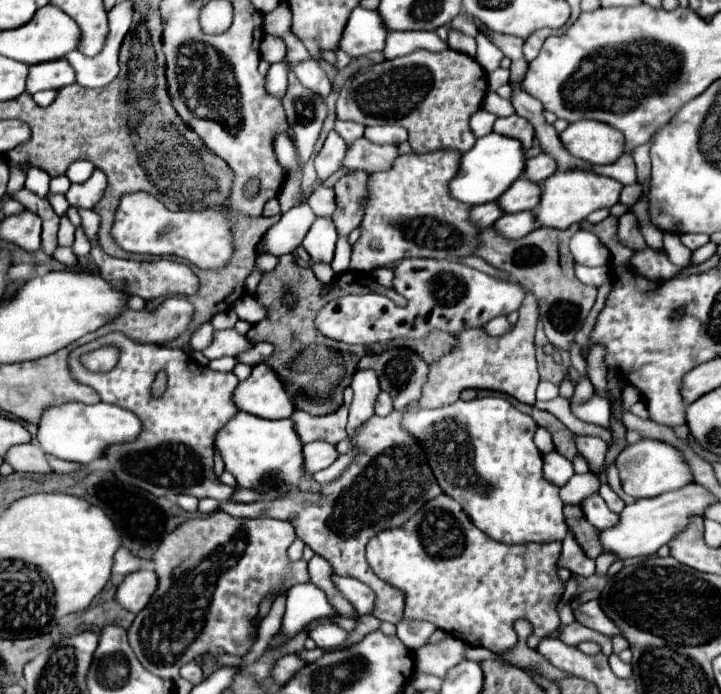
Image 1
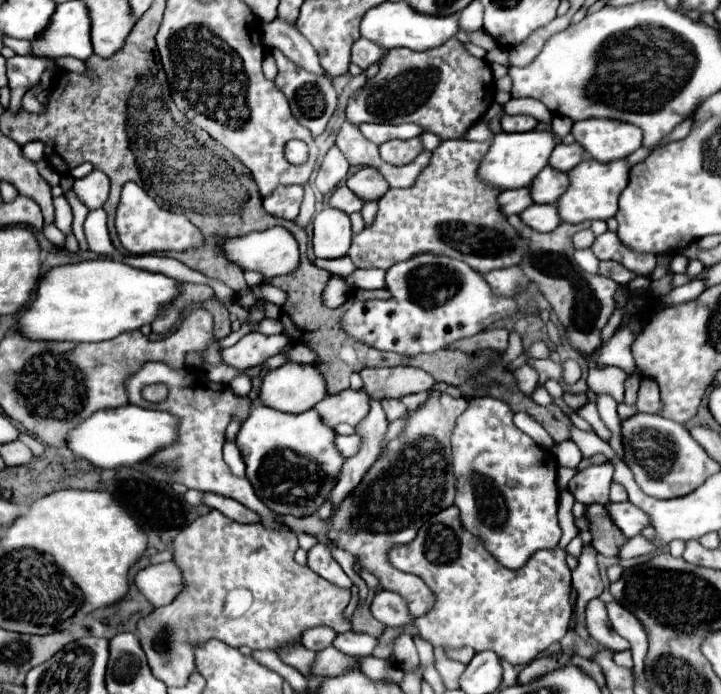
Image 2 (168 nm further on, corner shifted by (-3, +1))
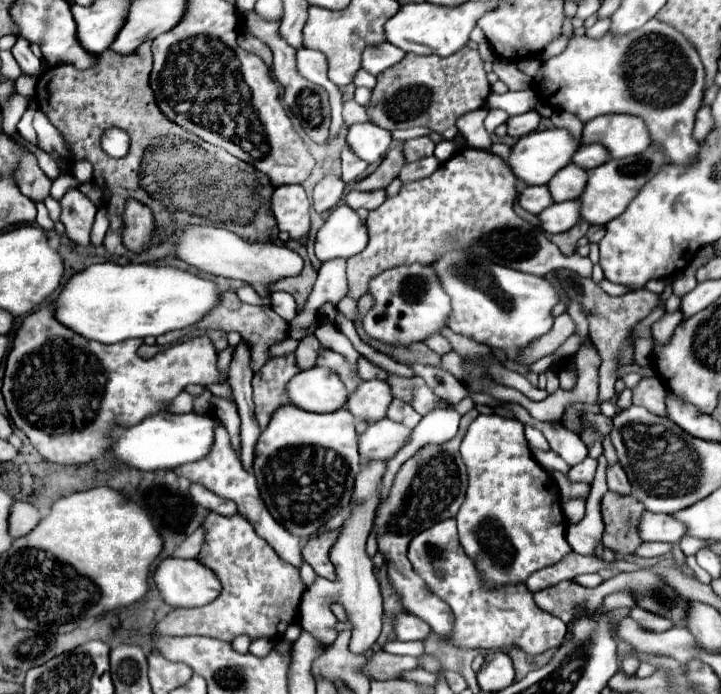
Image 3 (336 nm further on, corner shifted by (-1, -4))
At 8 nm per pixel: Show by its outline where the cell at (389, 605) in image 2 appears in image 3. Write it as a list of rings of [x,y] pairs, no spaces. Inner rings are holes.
[[[400,613],[396,617],[394,627],[396,627],[396,635],[400,641],[418,641],[430,633],[430,627],[422,619],[418,619],[416,615],[410,615],[410,613]]]

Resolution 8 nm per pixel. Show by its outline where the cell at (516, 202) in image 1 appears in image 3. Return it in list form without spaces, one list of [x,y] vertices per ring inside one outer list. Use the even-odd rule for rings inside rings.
[[[570,163],[568,167],[564,167],[562,171],[558,171],[552,181],[548,183],[554,201],[570,201],[570,199],[578,199],[586,187],[586,179],[588,179],[588,171]]]

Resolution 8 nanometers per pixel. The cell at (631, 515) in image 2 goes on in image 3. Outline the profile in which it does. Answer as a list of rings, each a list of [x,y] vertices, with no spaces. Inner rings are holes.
[[[646,511],[640,519],[640,537],[644,541],[668,541],[678,543],[686,537],[686,527],[670,515],[658,515]]]

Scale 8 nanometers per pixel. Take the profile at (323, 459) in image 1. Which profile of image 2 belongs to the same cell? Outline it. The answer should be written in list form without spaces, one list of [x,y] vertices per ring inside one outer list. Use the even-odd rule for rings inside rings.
[[[356,434],[352,436],[336,436],[336,442],[334,442],[336,450],[340,454],[344,454],[344,458],[350,458],[352,454],[358,452],[358,446],[360,446],[360,438]]]

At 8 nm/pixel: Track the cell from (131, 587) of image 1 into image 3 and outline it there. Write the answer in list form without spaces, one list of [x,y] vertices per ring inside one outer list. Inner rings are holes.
[[[164,559],[154,573],[154,583],[172,607],[200,607],[220,595],[218,577],[198,559]]]

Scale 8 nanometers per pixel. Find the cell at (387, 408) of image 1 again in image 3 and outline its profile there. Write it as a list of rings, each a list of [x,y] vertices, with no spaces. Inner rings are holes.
[[[394,399],[386,417],[392,421],[398,421],[398,423],[404,423],[406,427],[416,427],[422,419],[422,415],[418,415],[404,399]]]

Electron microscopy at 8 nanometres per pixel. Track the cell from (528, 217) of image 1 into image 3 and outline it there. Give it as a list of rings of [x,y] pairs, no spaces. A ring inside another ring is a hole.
[[[580,199],[554,203],[540,213],[542,229],[548,233],[564,233],[580,221]]]

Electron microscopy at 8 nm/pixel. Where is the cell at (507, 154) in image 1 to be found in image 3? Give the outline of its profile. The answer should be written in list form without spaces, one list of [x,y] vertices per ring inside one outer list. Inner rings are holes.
[[[546,129],[546,131],[534,131],[526,137],[522,137],[514,147],[510,155],[510,167],[512,173],[526,185],[546,185],[554,173],[558,173],[562,167],[572,163],[572,155],[582,145],[582,139],[576,139],[568,129]]]

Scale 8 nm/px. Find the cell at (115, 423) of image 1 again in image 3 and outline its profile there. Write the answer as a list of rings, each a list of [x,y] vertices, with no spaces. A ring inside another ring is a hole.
[[[156,413],[152,417],[146,417],[142,423],[134,427],[116,427],[112,431],[114,439],[112,453],[122,463],[142,471],[174,469],[204,459],[210,453],[210,447],[214,443],[214,429],[218,425],[222,425],[222,421],[212,413],[186,413],[186,415]]]

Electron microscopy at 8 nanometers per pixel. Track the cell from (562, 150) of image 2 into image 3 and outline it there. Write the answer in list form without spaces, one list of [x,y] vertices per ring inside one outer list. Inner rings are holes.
[[[592,143],[592,145],[582,145],[578,149],[578,153],[572,157],[572,163],[580,165],[582,169],[594,169],[602,163],[606,163],[610,159],[610,155],[606,155],[606,147],[602,147],[600,143]]]

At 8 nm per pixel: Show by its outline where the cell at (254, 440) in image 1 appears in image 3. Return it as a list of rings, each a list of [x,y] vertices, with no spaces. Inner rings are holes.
[[[294,405],[280,407],[256,445],[254,475],[262,499],[270,515],[300,539],[312,537],[350,503],[358,471],[358,435],[354,415],[346,409],[310,413]]]

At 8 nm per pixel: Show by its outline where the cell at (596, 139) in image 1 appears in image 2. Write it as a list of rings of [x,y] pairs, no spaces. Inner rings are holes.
[[[588,118],[574,122],[572,136],[598,162],[622,160],[642,146],[642,130],[618,120]]]

